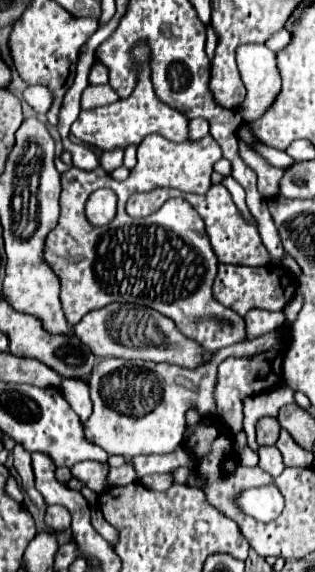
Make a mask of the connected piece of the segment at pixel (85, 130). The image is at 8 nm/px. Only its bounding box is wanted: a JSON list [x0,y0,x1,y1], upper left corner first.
[71,42,189,151]

